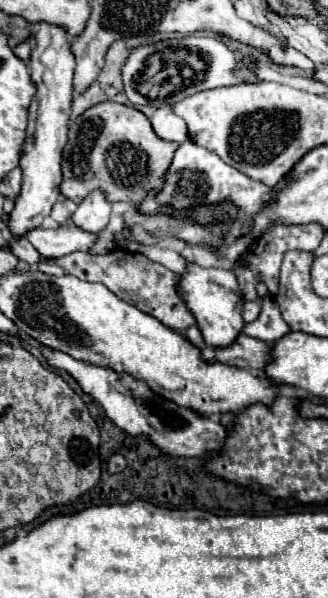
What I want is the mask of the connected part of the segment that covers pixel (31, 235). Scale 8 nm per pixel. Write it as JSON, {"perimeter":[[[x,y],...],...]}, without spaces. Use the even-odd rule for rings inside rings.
{"perimeter":[[[72,220],[56,228],[34,228],[26,234],[30,244],[46,258],[64,256],[76,250],[92,250],[98,234],[78,228]]]}

